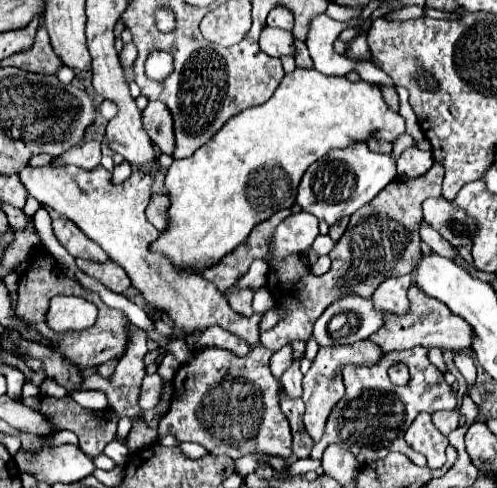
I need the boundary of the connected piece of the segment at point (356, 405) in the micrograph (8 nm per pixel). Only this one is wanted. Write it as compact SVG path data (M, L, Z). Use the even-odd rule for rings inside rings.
M414 346L412 350L392 350L388 352L376 366L362 368L362 366L344 366L342 370L346 394L334 406L332 414L326 422L326 432L320 442L314 444L312 458L320 460L322 452L330 444L344 446L350 450L360 466L370 466L376 460L386 458L390 452L406 454L416 466L426 466L426 458L420 452L414 452L406 442L404 434L414 422L416 414L428 412L434 414L438 410L454 410L456 408L456 394L450 392L450 386L444 382L442 372L430 364L428 350L422 346ZM394 364L406 364L410 370L410 380L406 386L396 386L388 378L388 368Z

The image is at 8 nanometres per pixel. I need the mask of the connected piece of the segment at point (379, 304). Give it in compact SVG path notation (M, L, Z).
M398 276L398 278L388 278L384 280L374 296L374 308L376 310L384 310L384 312L394 312L394 314L404 314L408 310L408 298L406 292L412 284L410 276Z

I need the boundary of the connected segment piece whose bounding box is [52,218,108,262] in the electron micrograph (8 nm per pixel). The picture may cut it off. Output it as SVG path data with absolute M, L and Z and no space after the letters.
M58 218L58 220L52 222L52 228L56 230L58 242L74 258L86 258L86 260L92 260L92 262L106 262L108 260L104 250L96 242L92 242L74 222L70 222L66 218Z

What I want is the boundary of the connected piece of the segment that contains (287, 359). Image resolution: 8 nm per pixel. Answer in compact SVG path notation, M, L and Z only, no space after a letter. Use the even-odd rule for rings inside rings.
M280 348L278 352L274 352L274 356L270 358L270 368L272 368L272 374L276 378L280 378L288 366L294 362L294 356L292 356L292 348Z

